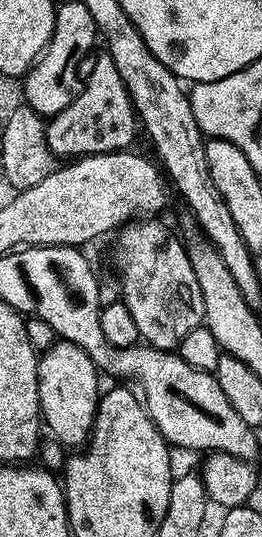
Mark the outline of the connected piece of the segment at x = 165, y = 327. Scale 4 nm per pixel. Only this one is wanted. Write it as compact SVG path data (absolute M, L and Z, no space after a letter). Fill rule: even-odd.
M136 220L119 231L115 273L122 283L122 301L134 315L141 339L156 350L175 351L186 332L203 323L202 288L198 288L185 243L156 221L160 220Z

